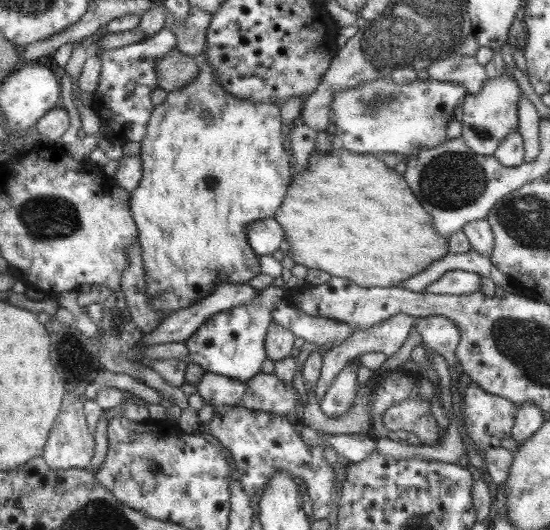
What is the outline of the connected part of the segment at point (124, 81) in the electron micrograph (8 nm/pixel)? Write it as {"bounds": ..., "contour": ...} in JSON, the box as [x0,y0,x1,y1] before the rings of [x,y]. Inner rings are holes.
{"bounds":[90,29,176,144],"contour":[[[160,29],[147,41],[131,43],[123,47],[115,48],[111,45],[107,51],[100,50],[97,43],[90,46],[90,54],[96,55],[100,61],[97,87],[92,93],[92,109],[96,111],[100,123],[108,131],[111,140],[117,140],[121,144],[127,141],[138,143],[144,139],[147,133],[147,123],[151,119],[151,93],[158,87],[156,67],[160,57],[176,48],[175,35],[168,29]]]}

